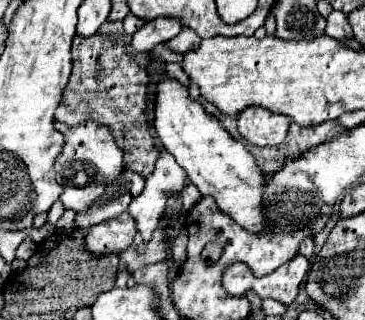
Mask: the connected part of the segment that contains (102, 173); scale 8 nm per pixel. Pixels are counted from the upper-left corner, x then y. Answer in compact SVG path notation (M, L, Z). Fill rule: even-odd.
M85 121L83 125L57 123L57 129L65 137L63 151L55 159L57 179L63 183L61 201L65 209L73 209L75 213L85 213L91 207L91 203L103 195L105 185L111 185L115 177L123 171L123 151L115 145L111 131L95 121Z

